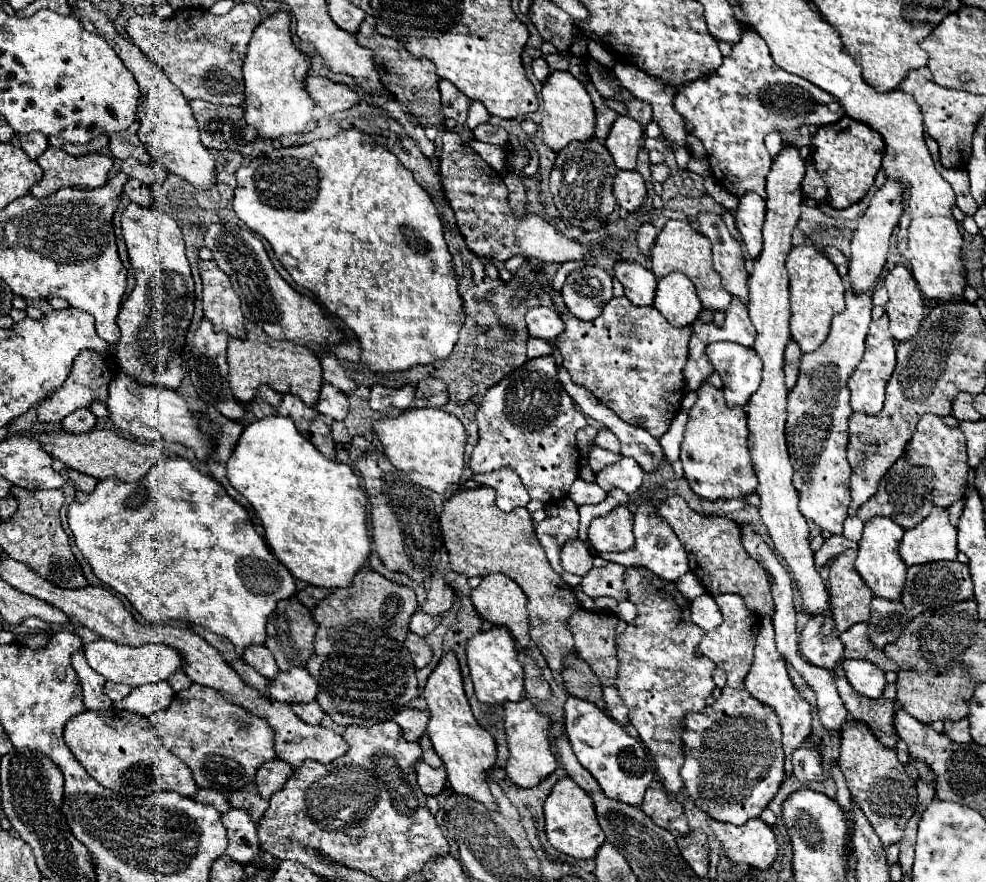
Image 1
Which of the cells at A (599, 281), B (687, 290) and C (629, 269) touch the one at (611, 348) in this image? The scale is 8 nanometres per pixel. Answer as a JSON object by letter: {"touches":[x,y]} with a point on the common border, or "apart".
{"A":{"touches":[594,318]},"B":{"touches":[668,320]},"C":{"touches":[636,304]}}

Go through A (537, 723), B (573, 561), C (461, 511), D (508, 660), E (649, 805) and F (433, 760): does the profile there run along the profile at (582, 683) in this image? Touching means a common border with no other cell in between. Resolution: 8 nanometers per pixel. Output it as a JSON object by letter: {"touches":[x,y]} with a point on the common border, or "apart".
{"A":"apart","B":"apart","C":{"touches":[564,658]},"D":"apart","E":"apart","F":"apart"}

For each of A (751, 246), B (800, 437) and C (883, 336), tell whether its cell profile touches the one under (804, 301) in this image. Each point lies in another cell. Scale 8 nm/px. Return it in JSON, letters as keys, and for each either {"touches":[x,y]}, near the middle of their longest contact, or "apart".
{"A":"apart","B":{"touches":[830,323]},"C":"apart"}

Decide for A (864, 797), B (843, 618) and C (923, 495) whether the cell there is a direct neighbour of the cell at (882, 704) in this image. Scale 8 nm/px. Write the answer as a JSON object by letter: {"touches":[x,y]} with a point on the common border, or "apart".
{"A":{"touches":[873,732]},"B":"apart","C":"apart"}

